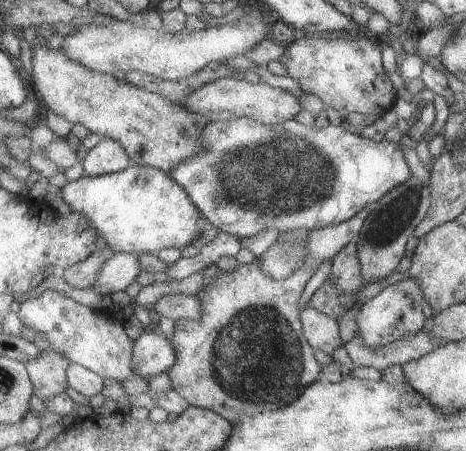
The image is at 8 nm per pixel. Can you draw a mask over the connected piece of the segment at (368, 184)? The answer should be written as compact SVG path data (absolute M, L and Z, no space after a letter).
M248 117L206 123L200 149L170 171L218 232L239 239L273 227L280 233L338 225L410 175L398 144L390 141L375 143L344 125L317 129L294 119L263 125Z

